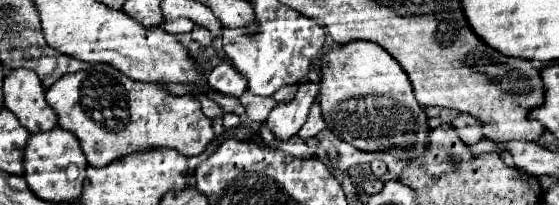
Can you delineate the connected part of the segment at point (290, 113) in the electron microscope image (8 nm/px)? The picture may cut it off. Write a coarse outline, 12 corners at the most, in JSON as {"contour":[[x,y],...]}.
{"contour":[[300,84],[300,94],[276,104],[266,124],[278,140],[298,134],[318,86]]}

